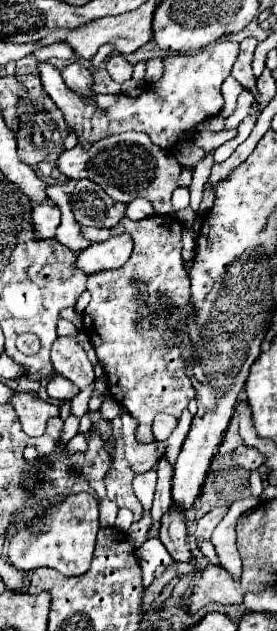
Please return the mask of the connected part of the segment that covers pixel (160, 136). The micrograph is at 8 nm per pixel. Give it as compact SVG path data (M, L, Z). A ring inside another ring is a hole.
M217 41L213 47L207 47L195 55L169 55L163 59L165 63L163 77L151 85L145 85L139 97L129 97L125 93L119 93L119 95L97 95L89 99L71 91L63 83L61 71L57 67L49 63L39 63L39 69L41 69L41 83L47 95L61 109L69 133L77 135L79 145L91 147L93 143L105 139L107 135L135 131L135 133L147 133L157 147L165 151L173 151L173 147L179 141L193 139L193 135L197 133L195 127L201 121L219 115L223 107L221 83L229 77L237 53L239 53L237 43Z

